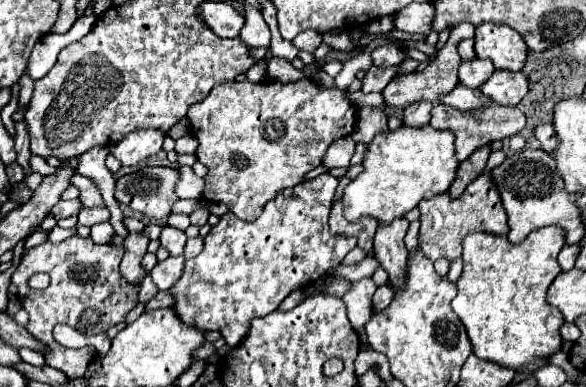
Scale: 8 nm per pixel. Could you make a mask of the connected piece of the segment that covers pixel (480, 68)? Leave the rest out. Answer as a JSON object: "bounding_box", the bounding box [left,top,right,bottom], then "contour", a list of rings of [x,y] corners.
{"bounding_box":[458,58,494,88],"contour":[[[472,58],[472,60],[460,60],[460,68],[458,68],[458,78],[464,86],[468,88],[476,88],[480,86],[480,82],[484,82],[484,78],[488,78],[488,74],[492,74],[494,66],[490,60],[482,60],[482,58]]]}

